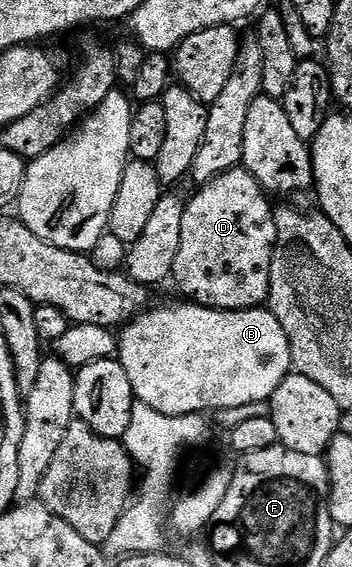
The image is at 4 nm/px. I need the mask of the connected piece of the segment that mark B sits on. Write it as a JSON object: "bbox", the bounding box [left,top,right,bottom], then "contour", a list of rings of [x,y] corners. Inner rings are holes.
{"bbox":[117,300,293,417],"contour":[[[190,300],[167,304],[167,322],[163,322],[163,338],[155,338],[155,354],[117,354],[117,361],[125,368],[136,399],[171,417],[267,402],[293,370],[285,328],[270,308],[214,310]]]}

